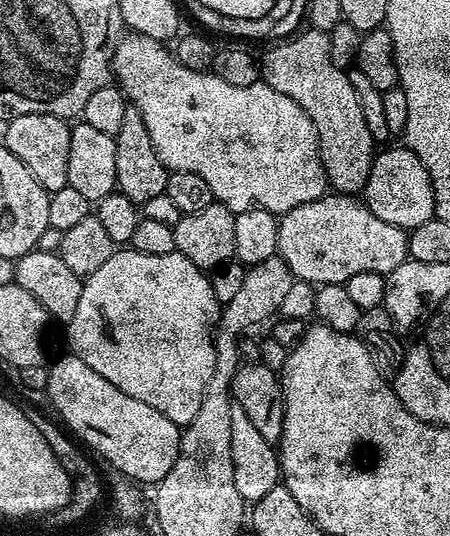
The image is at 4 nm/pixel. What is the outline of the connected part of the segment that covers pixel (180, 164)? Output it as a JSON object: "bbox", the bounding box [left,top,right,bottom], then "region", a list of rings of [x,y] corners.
{"bbox":[112,33,329,216],"region":[[[134,33],[121,37],[116,46],[116,51],[112,57],[112,73],[120,89],[124,91],[124,97],[128,99],[131,105],[138,108],[138,112],[150,132],[150,140],[169,171],[198,172],[198,176],[202,176],[202,180],[206,180],[206,184],[210,184],[213,199],[221,202],[226,208],[230,208],[233,214],[237,215],[244,210],[251,210],[252,207],[257,206],[279,216],[298,208],[302,204],[310,204],[329,193],[328,177],[324,175],[324,165],[320,162],[320,141],[316,138],[316,129],[310,120],[310,116],[306,116],[306,112],[302,112],[302,108],[298,108],[298,104],[294,104],[294,100],[290,100],[290,96],[282,96],[282,92],[274,92],[274,88],[267,86],[263,80],[249,86],[226,84],[226,80],[222,80],[214,73],[191,70],[183,66],[176,58],[175,53],[165,43],[154,40],[150,36]]]}

